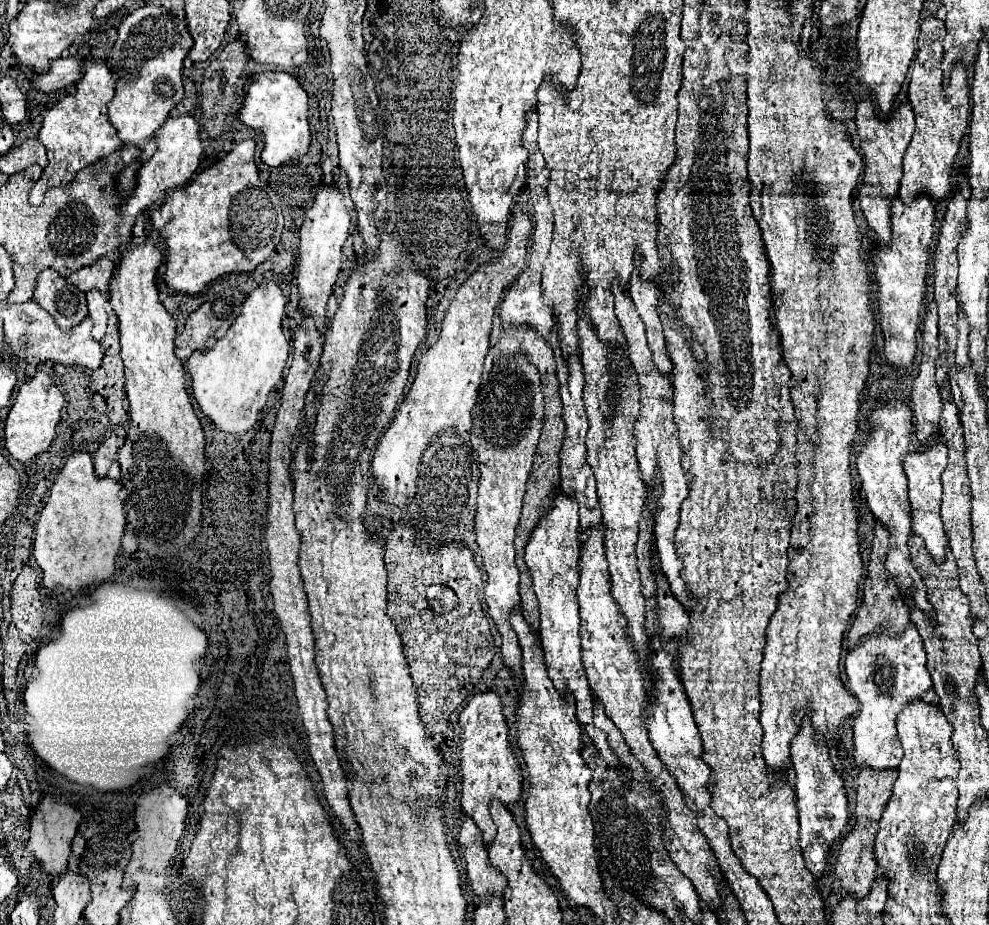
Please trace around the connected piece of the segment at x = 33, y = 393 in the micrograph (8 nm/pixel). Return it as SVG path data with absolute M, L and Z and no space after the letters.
M36 372L32 380L20 386L16 402L10 408L10 414L6 420L6 450L20 462L26 462L42 454L54 438L54 430L56 430L56 424L60 422L62 406L64 406L64 396L54 386L52 378L44 372Z

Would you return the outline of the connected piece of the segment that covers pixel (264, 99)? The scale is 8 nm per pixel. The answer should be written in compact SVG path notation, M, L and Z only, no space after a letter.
M262 72L250 84L244 106L240 110L240 120L264 132L264 150L262 162L268 166L280 166L298 156L304 156L310 146L310 128L308 128L308 94L302 84L286 72Z

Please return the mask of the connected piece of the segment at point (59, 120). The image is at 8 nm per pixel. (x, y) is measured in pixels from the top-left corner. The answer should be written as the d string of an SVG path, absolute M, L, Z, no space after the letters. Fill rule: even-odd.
M86 60L84 62L84 76L76 84L76 92L62 98L58 104L54 104L40 128L40 142L44 142L48 150L48 166L44 168L40 180L30 192L30 204L38 206L44 198L44 192L52 186L60 186L70 182L78 170L86 168L88 164L110 156L114 150L122 148L122 142L116 134L116 128L110 124L106 116L106 104L114 96L114 76L104 60Z

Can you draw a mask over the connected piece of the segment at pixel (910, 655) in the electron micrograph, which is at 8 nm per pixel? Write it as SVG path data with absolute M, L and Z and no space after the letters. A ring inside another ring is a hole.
M910 624L900 638L878 634L862 638L862 642L846 656L846 676L850 694L860 704L858 712L852 716L856 766L868 766L872 770L896 768L902 760L896 718L906 704L932 688L932 680L926 670L926 652L916 626Z

